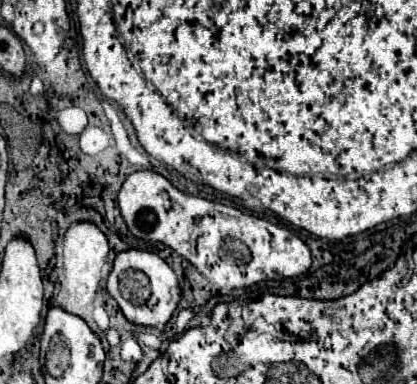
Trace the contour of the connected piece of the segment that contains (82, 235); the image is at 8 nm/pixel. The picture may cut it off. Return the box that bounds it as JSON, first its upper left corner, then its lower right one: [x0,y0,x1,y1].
[64,222,110,306]

